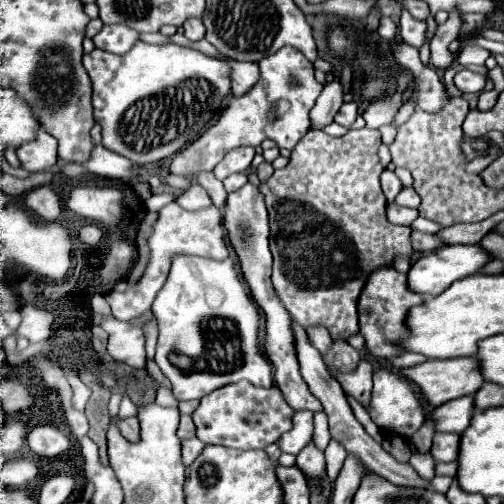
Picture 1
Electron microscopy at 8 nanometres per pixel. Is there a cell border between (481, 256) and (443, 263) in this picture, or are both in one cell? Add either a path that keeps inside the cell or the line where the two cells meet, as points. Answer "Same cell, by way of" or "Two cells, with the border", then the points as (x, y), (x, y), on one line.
Same cell, by way of (456, 267)

